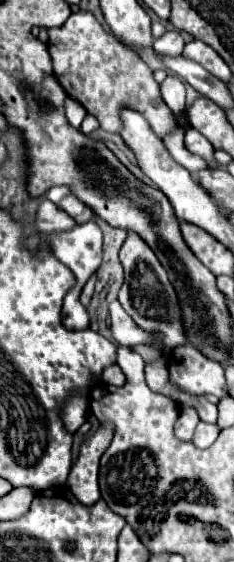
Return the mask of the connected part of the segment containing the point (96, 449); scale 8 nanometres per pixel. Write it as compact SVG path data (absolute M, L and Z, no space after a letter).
M105 422L97 428L93 436L83 440L79 456L71 466L67 486L83 504L95 504L99 500L99 486L97 486L99 460L103 452L109 448L111 440L113 440L113 426L111 422Z

